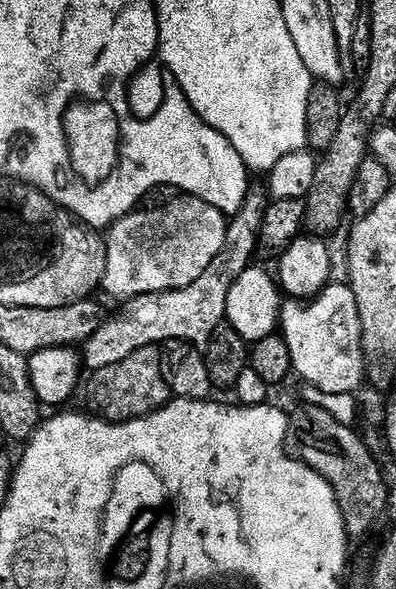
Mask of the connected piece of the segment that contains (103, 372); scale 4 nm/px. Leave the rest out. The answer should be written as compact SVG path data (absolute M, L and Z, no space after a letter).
M156 346L138 348L138 352L126 356L126 360L122 360L118 364L110 364L106 368L95 371L91 377L92 383L88 386L88 402L96 409L93 411L106 422L129 422L135 418L144 418L148 414L154 413L155 410L161 410L163 406L168 405L173 397L166 380L162 376L160 351Z

